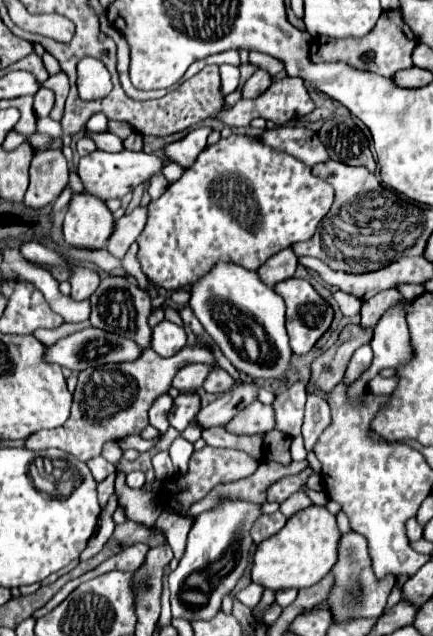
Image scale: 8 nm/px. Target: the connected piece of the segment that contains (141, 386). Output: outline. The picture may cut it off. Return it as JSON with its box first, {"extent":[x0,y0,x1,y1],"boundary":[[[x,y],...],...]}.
{"extent":[25,345,215,461],"boundary":[[[195,345],[183,347],[179,353],[167,359],[159,357],[153,349],[147,349],[137,361],[99,365],[81,371],[77,389],[73,393],[73,407],[69,419],[53,431],[33,433],[29,439],[25,439],[25,447],[31,451],[57,447],[71,453],[79,461],[89,461],[91,457],[101,453],[103,443],[119,441],[127,435],[139,435],[125,431],[137,431],[137,423],[147,423],[147,411],[155,397],[169,391],[175,373],[190,363],[215,365],[211,351],[205,345]]]}

